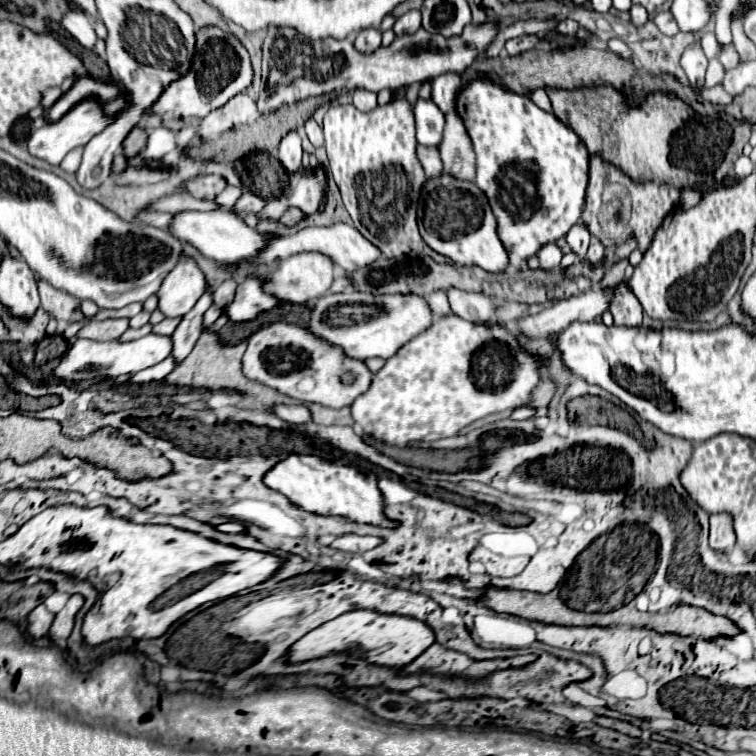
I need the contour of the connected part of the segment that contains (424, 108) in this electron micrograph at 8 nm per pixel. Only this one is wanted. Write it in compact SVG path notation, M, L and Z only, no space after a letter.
M419 99L415 103L415 125L417 125L417 143L427 147L437 147L445 129L445 113L433 103Z

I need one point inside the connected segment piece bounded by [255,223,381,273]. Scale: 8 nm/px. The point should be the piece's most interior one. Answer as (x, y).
(349, 249)

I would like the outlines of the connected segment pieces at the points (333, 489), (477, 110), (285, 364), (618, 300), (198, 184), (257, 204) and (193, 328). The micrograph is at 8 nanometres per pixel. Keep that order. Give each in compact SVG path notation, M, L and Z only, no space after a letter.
M287 455L281 459L273 469L269 469L263 477L263 483L279 493L283 493L291 503L299 505L305 511L321 513L321 515L341 515L357 523L371 523L371 525L385 525L395 527L383 515L383 497L377 489L375 475L361 473L351 465L341 465L333 461L325 461L317 455Z
M489 77L473 79L459 91L457 113L477 153L475 183L493 205L501 241L513 253L509 263L517 267L581 221L589 185L589 151L567 123Z
M273 323L249 337L243 373L303 403L319 403L333 409L351 405L371 387L373 379L365 361L347 357L341 347L327 343L313 331L287 323Z
M619 283L617 297L613 297L613 305L609 307L609 311L613 313L617 327L641 325L641 319L643 319L641 303L637 301L637 297L633 297L633 293L629 293L629 289L625 289L625 283Z
M207 175L207 177L201 177L191 183L191 193L193 195L217 195L223 187L225 187L223 179Z
M243 191L243 195L239 197L239 201L235 203L235 213L237 215L241 215L241 217L245 217L247 213L251 213L251 211L261 211L263 207L265 207L265 199L261 199L261 197L257 197L255 193L251 193L251 191Z
M207 287L197 305L183 317L181 325L173 333L173 357L177 361L183 361L192 351L192 348L201 335L203 329L203 313L213 305L213 291Z

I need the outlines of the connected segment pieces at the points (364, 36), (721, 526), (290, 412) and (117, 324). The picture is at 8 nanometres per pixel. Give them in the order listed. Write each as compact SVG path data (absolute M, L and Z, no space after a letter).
M363 29L355 37L355 45L357 45L357 49L361 49L361 53L371 53L373 49L377 49L381 45L381 31L379 29Z
M713 513L711 515L709 545L717 553L731 553L731 549L735 545L735 529L733 529L733 517L729 513Z
M273 405L271 411L273 411L279 419L283 419L283 421L287 421L287 423L291 423L291 425L299 425L299 423L311 421L311 413L309 413L309 409L303 407L303 405L297 405L297 407Z
M105 319L105 321L91 321L85 329L79 331L79 337L87 337L87 339L97 339L97 341L111 341L111 339L119 339L125 329L129 327L127 319Z

